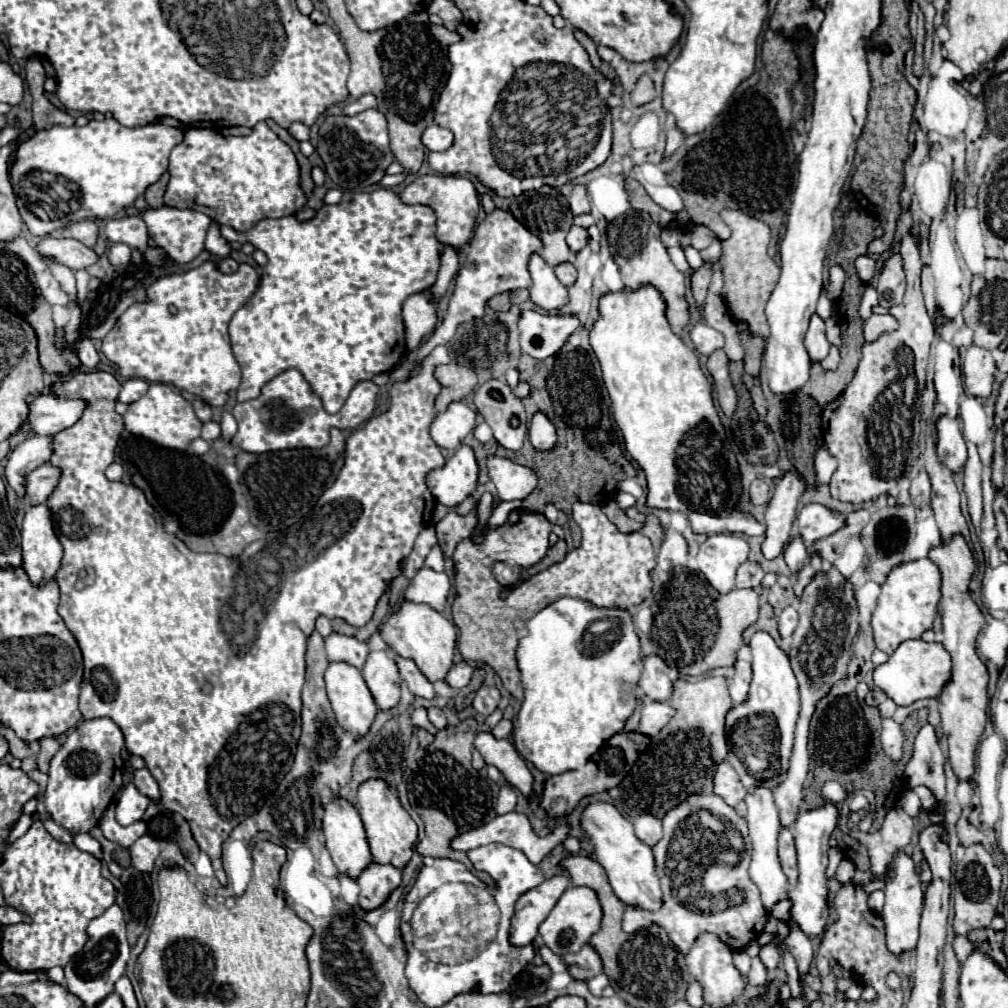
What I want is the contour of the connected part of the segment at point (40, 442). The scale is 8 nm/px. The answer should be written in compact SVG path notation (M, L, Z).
M30 437L22 445L18 445L6 463L6 481L8 485L18 493L18 497L24 495L22 479L34 469L50 459L50 439L52 437Z

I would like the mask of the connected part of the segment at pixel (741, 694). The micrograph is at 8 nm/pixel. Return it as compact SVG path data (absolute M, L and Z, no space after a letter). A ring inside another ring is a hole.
M736 661L734 665L734 677L730 679L730 697L732 701L738 705L746 699L746 693L748 693L748 683L750 683L750 677L752 677L752 671L750 671L750 663L748 661Z

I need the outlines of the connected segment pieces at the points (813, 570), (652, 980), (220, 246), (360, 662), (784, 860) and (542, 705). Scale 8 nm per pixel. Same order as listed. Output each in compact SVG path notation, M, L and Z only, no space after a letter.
M814 551L814 553L810 553L810 557L808 557L808 561L806 561L806 565L796 573L796 585L794 585L794 593L800 597L800 593L802 593L802 589L810 583L810 579L818 573L822 569L822 559L820 559L820 555Z
M572 855L564 859L562 865L568 869L574 885L588 885L598 893L604 919L600 931L590 939L590 943L600 953L604 963L604 973L608 975L614 991L632 1007L660 1007L684 999L684 993L690 983L688 981L690 973L686 969L684 955L674 947L674 943L670 943L666 931L652 925L650 929L638 933L624 933L620 927L624 905L614 895L604 869L590 857L572 857Z
M216 221L210 225L210 229L208 229L208 233L206 233L206 249L208 249L212 255L216 255L218 259L228 257L228 253L230 253L230 245L228 245L228 241L222 237L220 225L218 225Z
M330 635L326 641L326 653L330 661L344 661L348 665L354 665L356 669L362 669L368 657L368 645L358 643L356 639L350 639L346 635Z
M784 827L780 831L780 837L778 837L778 855L780 855L782 871L788 877L790 887L794 887L796 881L798 881L798 865L796 865L796 849L794 849L792 831L788 827Z
M560 597L526 621L528 633L518 641L516 659L524 701L514 723L516 751L542 773L564 773L584 765L604 741L620 733L636 707L634 689L644 663L632 615L618 607L596 607L588 599Z

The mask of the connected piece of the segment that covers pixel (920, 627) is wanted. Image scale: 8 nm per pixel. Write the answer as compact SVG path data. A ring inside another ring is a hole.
M928 557L902 563L888 573L888 579L882 585L882 593L872 613L872 631L878 649L892 655L900 643L908 639L920 639L924 631L932 629L932 623L938 615L940 581L940 569Z

